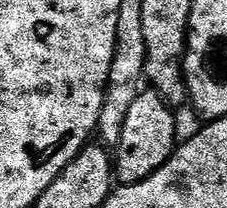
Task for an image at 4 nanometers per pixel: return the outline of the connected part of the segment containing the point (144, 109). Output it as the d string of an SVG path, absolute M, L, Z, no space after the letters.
M139 90L136 101L132 101L132 105L128 108L128 117L124 117L124 133L120 133L120 141L113 156L114 173L119 184L144 181L169 161L180 139L174 115L175 108L169 107L158 96L157 91Z

